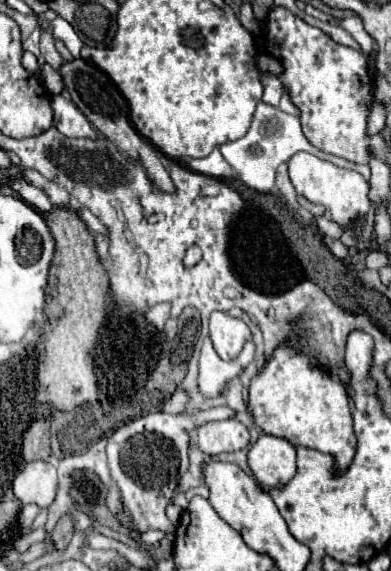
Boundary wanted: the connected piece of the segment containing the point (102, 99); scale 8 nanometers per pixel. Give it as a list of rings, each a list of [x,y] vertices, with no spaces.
[[[75,58],[75,60],[71,60],[71,62],[63,62],[61,68],[59,68],[59,74],[61,74],[61,78],[63,78],[65,90],[69,92],[71,102],[85,114],[85,118],[87,118],[103,136],[107,136],[123,154],[131,156],[133,160],[139,160],[139,162],[147,168],[147,172],[149,172],[153,184],[155,184],[159,190],[163,190],[163,192],[173,192],[175,188],[173,188],[173,184],[171,184],[171,178],[169,178],[165,166],[163,166],[163,160],[159,158],[157,150],[155,150],[153,146],[149,146],[149,142],[147,142],[141,134],[137,134],[137,130],[133,128],[133,124],[131,124],[131,120],[129,120],[127,102],[125,102],[125,98],[121,96],[121,92],[115,88],[113,80],[111,80],[101,68],[97,68],[93,62],[83,60],[83,58]]]

